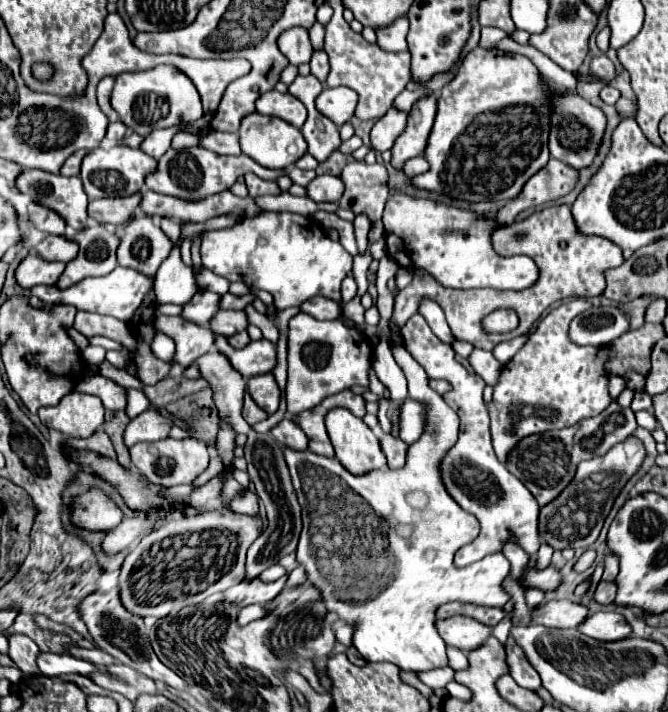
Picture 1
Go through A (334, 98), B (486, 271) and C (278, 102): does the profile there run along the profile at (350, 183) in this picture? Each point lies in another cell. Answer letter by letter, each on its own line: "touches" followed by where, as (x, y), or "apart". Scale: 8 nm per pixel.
A: apart
B: touches (384, 207)
C: apart

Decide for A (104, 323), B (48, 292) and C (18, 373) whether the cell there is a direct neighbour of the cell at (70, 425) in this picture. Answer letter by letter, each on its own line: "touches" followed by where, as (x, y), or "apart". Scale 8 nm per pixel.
A: apart
B: apart
C: touches (56, 404)

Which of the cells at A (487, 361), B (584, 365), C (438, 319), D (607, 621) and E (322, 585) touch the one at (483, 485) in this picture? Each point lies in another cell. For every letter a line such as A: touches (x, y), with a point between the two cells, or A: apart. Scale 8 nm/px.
A: touches (480, 376)
B: touches (490, 438)
C: touches (432, 331)
D: apart
E: touches (454, 498)

